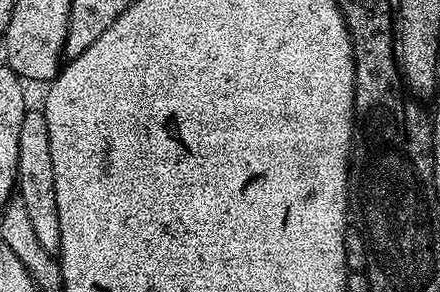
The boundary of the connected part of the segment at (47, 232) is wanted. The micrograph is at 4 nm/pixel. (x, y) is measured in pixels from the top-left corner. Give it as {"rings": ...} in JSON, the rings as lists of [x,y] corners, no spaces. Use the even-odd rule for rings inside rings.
{"rings":[[[28,111],[20,126],[20,159],[18,160],[18,184],[16,193],[24,197],[29,221],[38,242],[44,249],[57,254],[60,247],[60,215],[56,211],[56,191],[52,175],[52,143],[48,143],[48,123],[45,112]]]}

